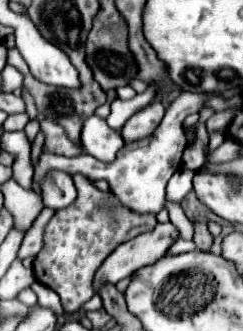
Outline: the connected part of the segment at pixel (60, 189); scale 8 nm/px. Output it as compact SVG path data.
M53 173L45 183L41 185L43 191L43 205L51 207L55 211L69 207L77 199L77 189L73 185L73 179L69 173Z

